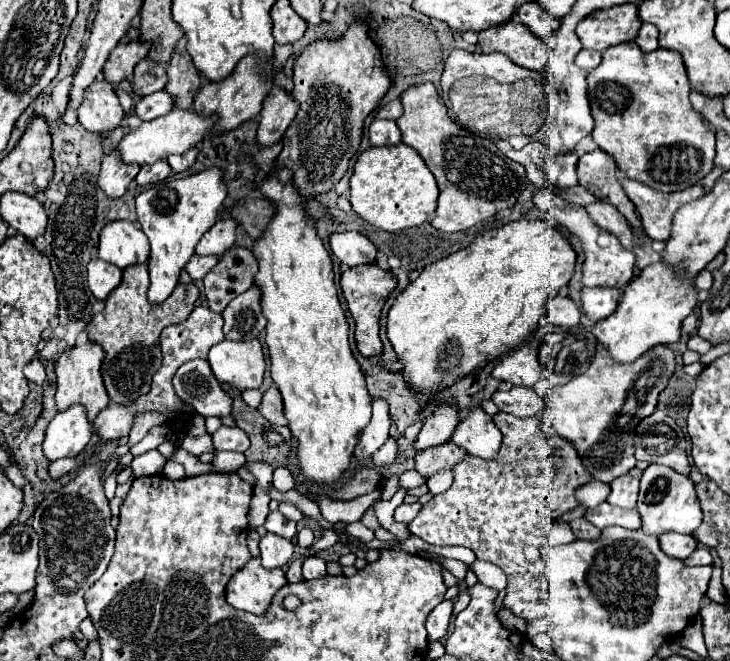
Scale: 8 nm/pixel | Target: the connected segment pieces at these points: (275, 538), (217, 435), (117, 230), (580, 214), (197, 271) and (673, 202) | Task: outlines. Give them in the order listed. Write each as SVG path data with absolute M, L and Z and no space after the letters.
M266 532L260 540L260 552L262 552L260 558L262 558L264 568L268 568L268 570L284 568L294 554L294 542L286 540L278 534Z
M222 426L220 430L216 430L212 434L212 438L214 438L214 448L216 450L246 452L246 448L250 444L244 430L240 430L240 428L228 428L228 426Z
M128 220L108 222L100 232L98 256L122 270L132 264L142 264L148 260L146 234L142 234L140 228Z
M548 186L542 188L534 198L534 204L548 216L552 216L554 224L560 230L570 232L572 236L578 236L582 252L584 252L584 262L582 262L582 284L584 286L614 286L614 288L626 288L626 284L634 278L634 252L622 248L620 240L616 236L610 236L610 232L598 228L598 224L594 224L590 220L590 214L578 206L578 204L570 204L564 198L560 198L554 190L550 190Z
M194 254L190 258L190 262L186 264L186 270L188 270L190 278L196 282L196 280L202 280L206 276L206 272L212 266L216 266L216 262L218 262L218 256L198 256L198 254Z
M622 178L620 182L622 182L626 196L632 200L632 204L636 206L636 210L640 214L644 232L652 240L660 240L660 242L670 240L674 212L680 206L684 206L692 200L698 200L700 196L706 194L706 190L700 184L696 184L694 188L680 190L680 192L664 194L664 192L654 192L652 188L644 188L644 184L638 184L630 178Z

